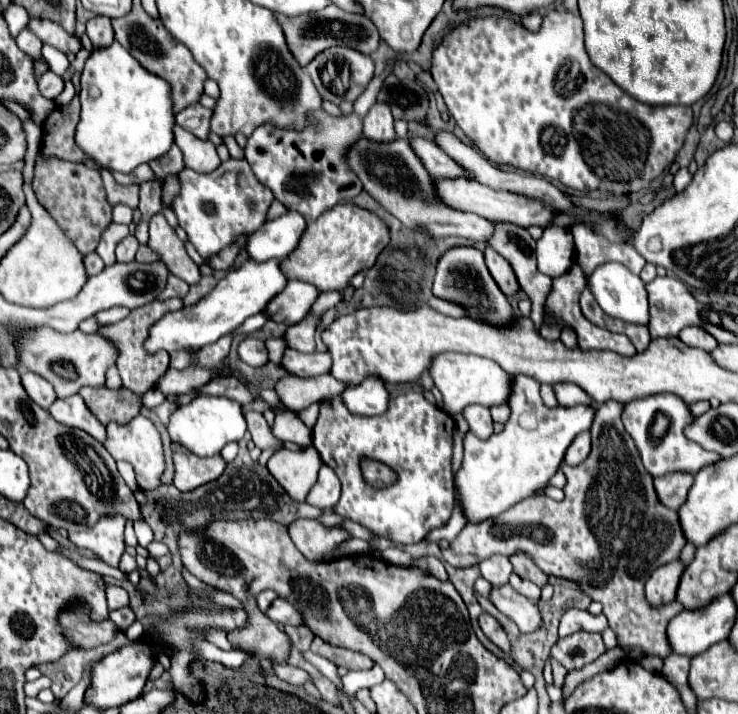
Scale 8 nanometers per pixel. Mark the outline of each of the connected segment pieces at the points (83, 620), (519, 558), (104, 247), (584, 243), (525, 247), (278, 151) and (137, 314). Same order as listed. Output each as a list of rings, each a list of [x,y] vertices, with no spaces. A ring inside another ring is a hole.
[[[72,605],[60,615],[60,625],[64,633],[72,639],[74,647],[96,647],[114,639],[116,625],[108,619],[102,623],[92,623],[80,605]]]
[[[524,553],[512,555],[512,557],[510,557],[510,563],[514,565],[516,575],[520,575],[522,579],[528,579],[528,581],[532,581],[532,583],[536,583],[538,587],[542,587],[542,585],[548,581],[548,575],[546,575],[542,569],[538,569],[538,567],[534,565],[534,561],[532,561],[530,557],[526,557]]]
[[[112,223],[110,229],[106,229],[106,231],[102,233],[100,243],[98,243],[98,247],[96,247],[96,253],[102,257],[102,261],[104,261],[106,265],[112,265],[112,263],[114,263],[114,249],[116,249],[116,243],[122,239],[122,233],[118,233],[118,229],[114,229],[114,227],[120,227],[120,225]]]
[[[586,223],[570,225],[568,231],[574,237],[576,263],[584,269],[584,277],[586,279],[594,273],[594,269],[598,265],[602,265],[606,261],[624,263],[636,275],[646,265],[644,257],[640,257],[640,253],[636,253],[636,249],[632,249],[632,243],[630,241],[620,241],[620,243],[608,241],[606,237],[600,237],[600,233],[596,233]]]
[[[494,223],[494,233],[492,237],[488,239],[488,247],[492,247],[494,251],[498,251],[514,269],[516,277],[518,277],[518,283],[522,287],[522,291],[530,297],[532,301],[532,323],[536,327],[536,331],[540,331],[540,323],[542,323],[542,309],[544,309],[544,303],[546,303],[546,295],[548,295],[548,289],[550,289],[550,277],[540,273],[538,267],[536,267],[536,241],[530,237],[530,233],[520,227],[520,225],[508,225],[508,223]]]
[[[384,73],[374,77],[368,89],[354,103],[354,113],[346,117],[332,117],[324,111],[316,113],[316,121],[296,133],[288,129],[278,129],[274,125],[258,127],[250,137],[244,149],[246,161],[250,163],[256,179],[274,193],[286,209],[302,213],[308,221],[318,219],[324,211],[332,209],[342,201],[352,201],[360,191],[360,179],[348,169],[346,151],[352,143],[362,137],[362,119],[368,113],[370,105],[376,103],[380,85],[384,83]]]
[[[174,297],[174,299],[166,299],[166,301],[152,301],[148,305],[144,305],[142,309],[134,309],[130,311],[130,315],[120,321],[120,323],[114,323],[114,325],[104,325],[98,329],[98,333],[104,333],[104,337],[108,337],[108,341],[112,341],[116,345],[116,351],[118,351],[118,357],[116,357],[116,367],[120,371],[120,377],[122,377],[122,385],[138,395],[150,391],[156,381],[166,373],[168,369],[168,363],[170,363],[170,357],[168,353],[160,351],[160,353],[148,353],[144,349],[144,341],[148,339],[148,329],[152,323],[156,323],[164,313],[168,311],[176,311],[176,309],[182,309],[184,303],[180,297]]]

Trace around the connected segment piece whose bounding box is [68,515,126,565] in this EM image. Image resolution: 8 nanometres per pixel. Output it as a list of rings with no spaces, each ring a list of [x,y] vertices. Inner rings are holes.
[[[108,515],[82,533],[68,533],[68,539],[76,547],[90,549],[104,563],[118,565],[124,553],[124,523],[124,517]]]

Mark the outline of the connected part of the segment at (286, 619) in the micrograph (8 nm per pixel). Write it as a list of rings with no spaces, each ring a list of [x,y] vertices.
[[[276,599],[272,603],[272,607],[266,611],[266,615],[274,621],[274,623],[282,623],[282,625],[304,625],[304,619],[300,615],[300,611],[284,599]]]

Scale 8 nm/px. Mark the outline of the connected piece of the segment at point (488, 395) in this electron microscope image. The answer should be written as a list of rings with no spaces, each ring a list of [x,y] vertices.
[[[440,353],[432,357],[432,365],[428,367],[434,387],[442,393],[444,411],[450,415],[462,413],[464,407],[472,403],[480,403],[486,407],[506,403],[510,395],[510,377],[504,373],[494,361],[478,357],[478,355],[462,355],[462,353]]]

